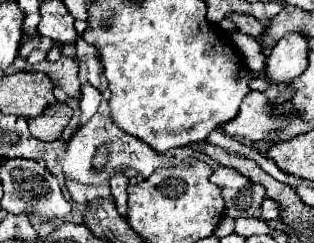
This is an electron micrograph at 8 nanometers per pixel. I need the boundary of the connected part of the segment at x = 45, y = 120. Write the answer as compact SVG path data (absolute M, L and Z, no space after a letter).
M54 102L54 106L46 110L46 114L40 114L38 118L30 118L28 126L38 140L54 142L62 134L70 118L72 118L72 108L64 102Z

